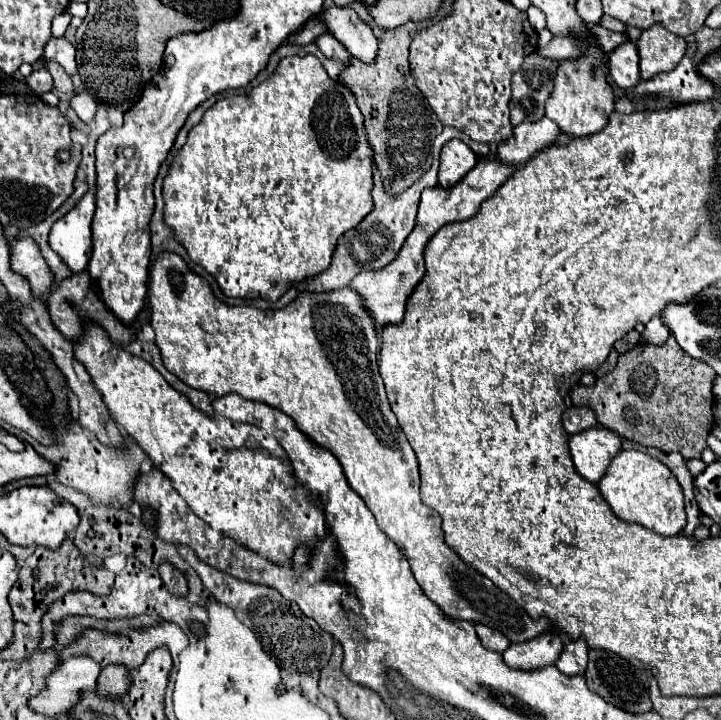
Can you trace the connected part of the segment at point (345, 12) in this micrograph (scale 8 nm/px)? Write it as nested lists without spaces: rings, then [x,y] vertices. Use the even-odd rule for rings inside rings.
[[[330,7],[316,15],[330,35],[340,39],[344,47],[364,63],[372,63],[378,49],[378,39],[374,37],[370,25],[366,25],[360,15],[348,7]]]

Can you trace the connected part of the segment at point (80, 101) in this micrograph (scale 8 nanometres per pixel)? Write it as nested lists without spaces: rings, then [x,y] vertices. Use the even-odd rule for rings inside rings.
[[[76,93],[70,101],[70,107],[76,111],[76,115],[84,121],[84,123],[90,123],[94,121],[96,117],[96,111],[98,111],[98,103],[88,95],[88,93]]]

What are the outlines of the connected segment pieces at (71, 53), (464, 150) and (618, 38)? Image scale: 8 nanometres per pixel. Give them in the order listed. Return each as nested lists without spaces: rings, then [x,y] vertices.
[[[50,37],[50,41],[46,43],[44,59],[52,59],[52,61],[60,63],[68,75],[76,73],[76,49],[64,37],[60,37],[60,39]]]
[[[458,139],[448,141],[440,151],[440,173],[438,173],[440,187],[446,189],[458,183],[470,169],[474,169],[476,163],[478,157],[466,143]]]
[[[588,25],[588,29],[594,33],[594,39],[596,39],[596,43],[606,51],[606,53],[610,53],[612,49],[616,49],[618,45],[622,45],[624,41],[628,41],[628,35],[624,35],[624,33],[616,33],[616,31],[610,31],[610,29],[598,29],[598,31],[594,31],[596,27],[592,27],[592,25]]]

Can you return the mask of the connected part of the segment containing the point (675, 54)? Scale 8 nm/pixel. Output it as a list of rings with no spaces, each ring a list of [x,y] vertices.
[[[660,23],[644,29],[636,45],[640,53],[642,79],[652,79],[652,75],[662,71],[672,71],[686,55],[686,41],[670,31],[664,31]]]

